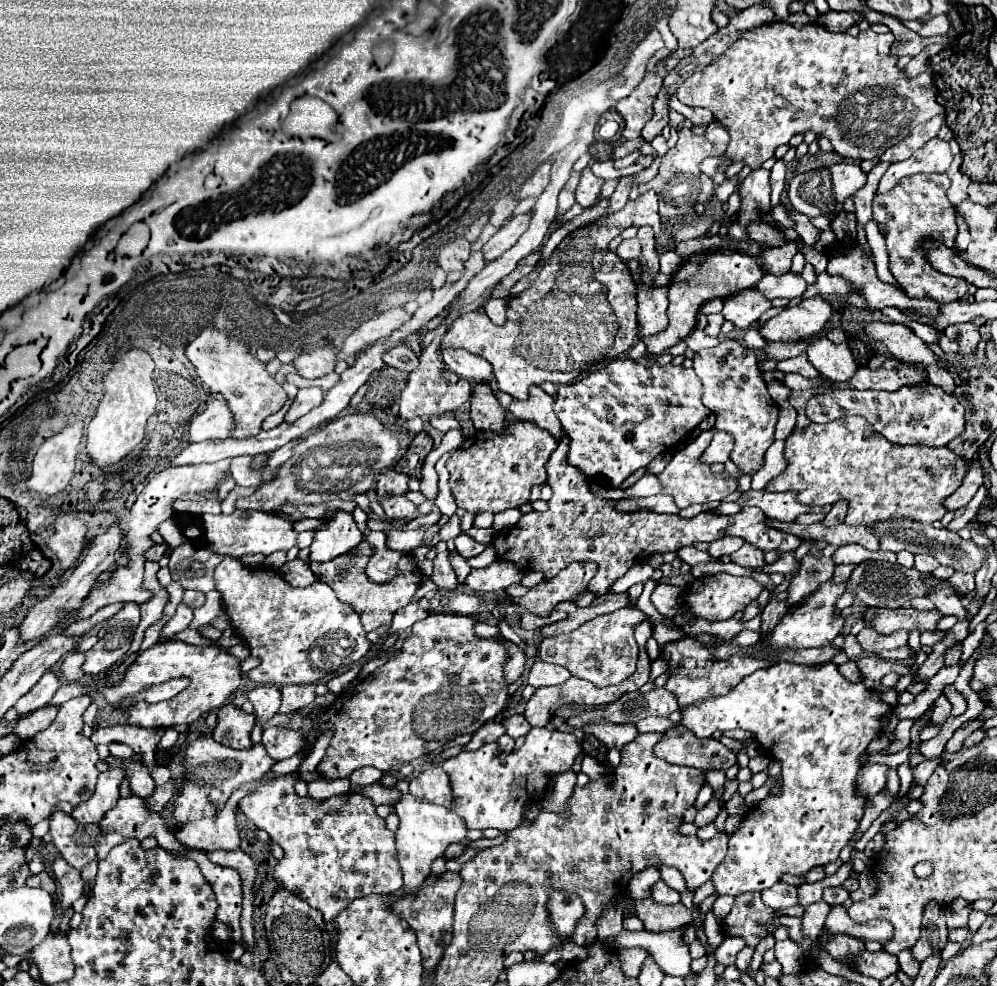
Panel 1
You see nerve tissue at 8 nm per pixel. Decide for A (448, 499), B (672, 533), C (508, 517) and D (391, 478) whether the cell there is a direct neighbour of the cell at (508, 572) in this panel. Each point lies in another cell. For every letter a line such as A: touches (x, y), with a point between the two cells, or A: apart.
A: apart
B: touches (511, 563)
C: apart
D: apart

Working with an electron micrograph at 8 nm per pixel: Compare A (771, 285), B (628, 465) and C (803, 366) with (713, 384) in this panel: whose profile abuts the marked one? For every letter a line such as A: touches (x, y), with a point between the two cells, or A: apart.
A: apart
B: touches (702, 389)
C: apart

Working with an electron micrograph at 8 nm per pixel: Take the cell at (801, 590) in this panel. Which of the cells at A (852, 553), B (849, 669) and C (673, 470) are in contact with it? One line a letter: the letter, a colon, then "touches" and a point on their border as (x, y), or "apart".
A: touches (832, 556)
B: apart
C: apart

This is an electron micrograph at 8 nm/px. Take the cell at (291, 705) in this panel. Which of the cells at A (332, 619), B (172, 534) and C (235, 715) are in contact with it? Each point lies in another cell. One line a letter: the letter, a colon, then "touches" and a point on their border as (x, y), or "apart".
A: touches (296, 684)
B: apart
C: apart

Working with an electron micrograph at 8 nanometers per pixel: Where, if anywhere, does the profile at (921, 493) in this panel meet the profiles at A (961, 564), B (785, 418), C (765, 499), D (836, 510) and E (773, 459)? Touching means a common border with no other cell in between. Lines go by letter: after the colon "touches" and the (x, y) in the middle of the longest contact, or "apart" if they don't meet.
A: touches (904, 517)
B: touches (789, 433)
C: touches (790, 491)
D: touches (847, 507)
E: touches (783, 469)

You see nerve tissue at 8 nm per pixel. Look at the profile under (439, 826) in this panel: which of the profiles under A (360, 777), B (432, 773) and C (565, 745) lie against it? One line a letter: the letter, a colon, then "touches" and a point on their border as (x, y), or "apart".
A: apart
B: touches (427, 801)
C: touches (459, 816)

